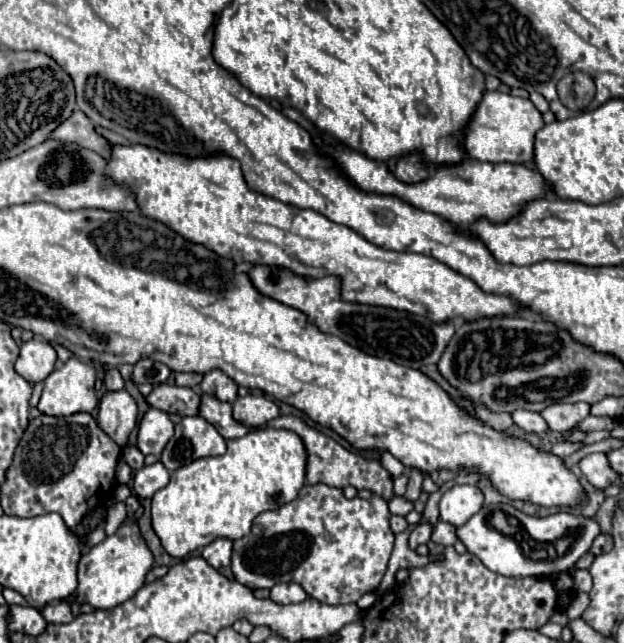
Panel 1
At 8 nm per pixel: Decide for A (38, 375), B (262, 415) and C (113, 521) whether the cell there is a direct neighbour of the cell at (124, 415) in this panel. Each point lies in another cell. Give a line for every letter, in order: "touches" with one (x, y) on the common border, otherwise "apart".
A: apart
B: apart
C: apart

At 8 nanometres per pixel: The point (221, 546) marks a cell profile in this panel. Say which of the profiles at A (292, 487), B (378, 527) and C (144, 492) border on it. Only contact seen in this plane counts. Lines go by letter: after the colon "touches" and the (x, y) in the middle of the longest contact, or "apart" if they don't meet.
A: touches (217, 539)
B: touches (231, 553)
C: apart

